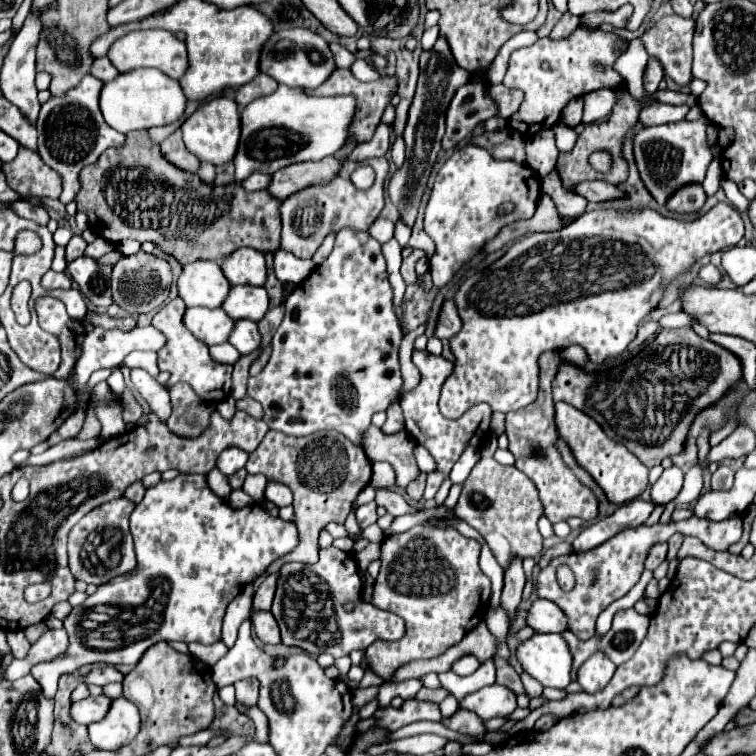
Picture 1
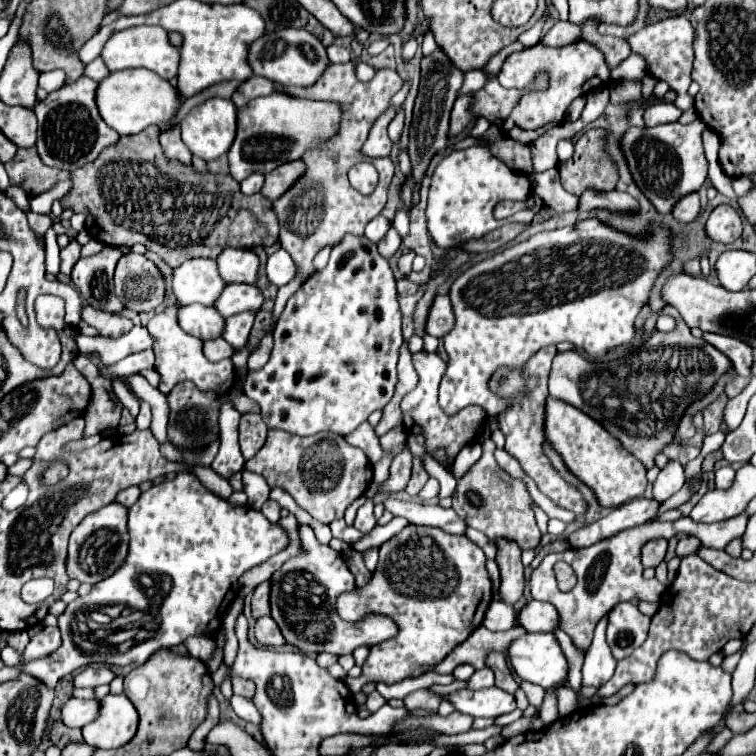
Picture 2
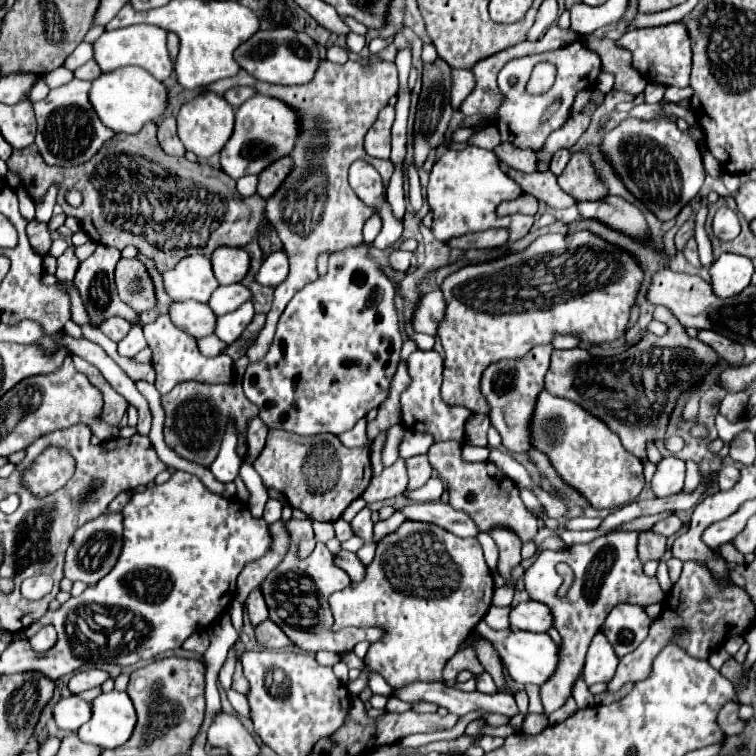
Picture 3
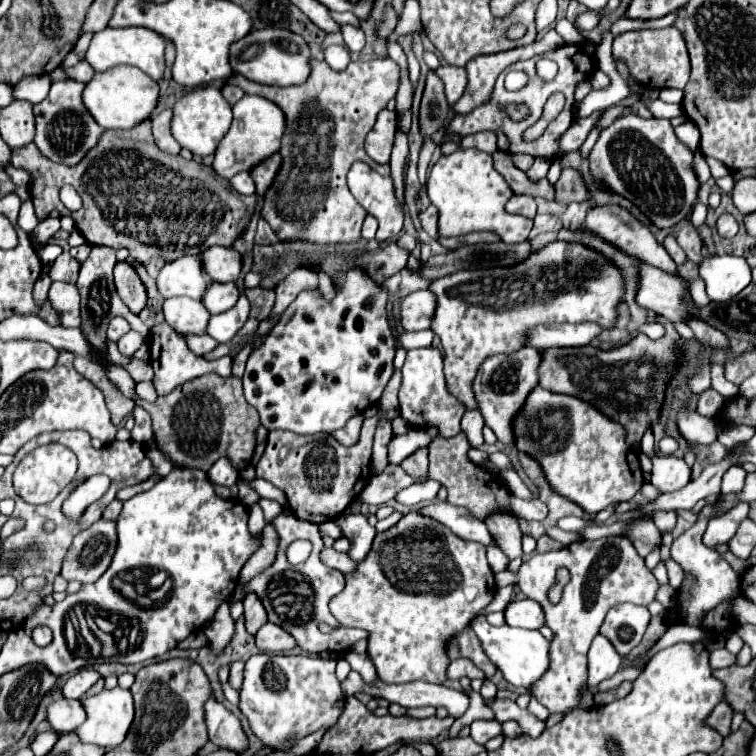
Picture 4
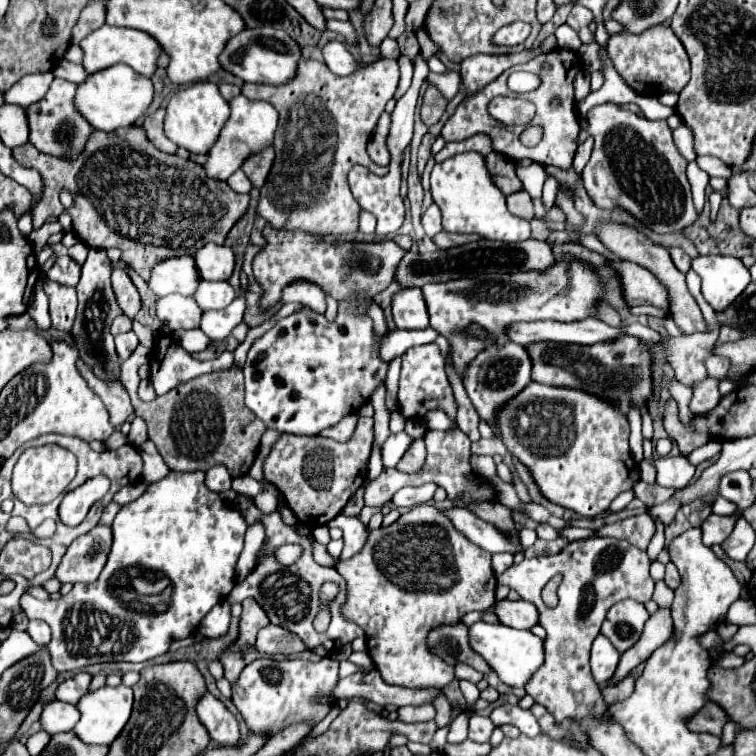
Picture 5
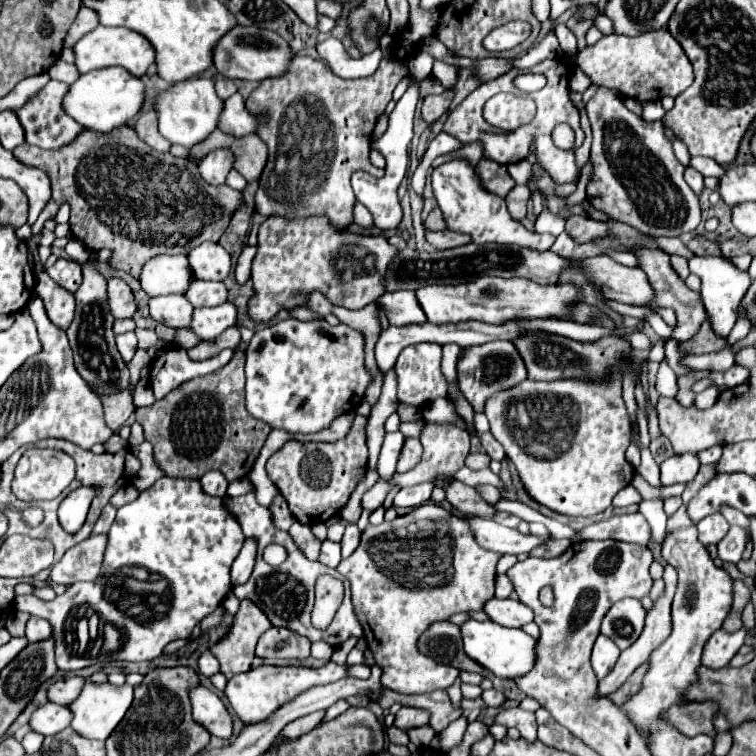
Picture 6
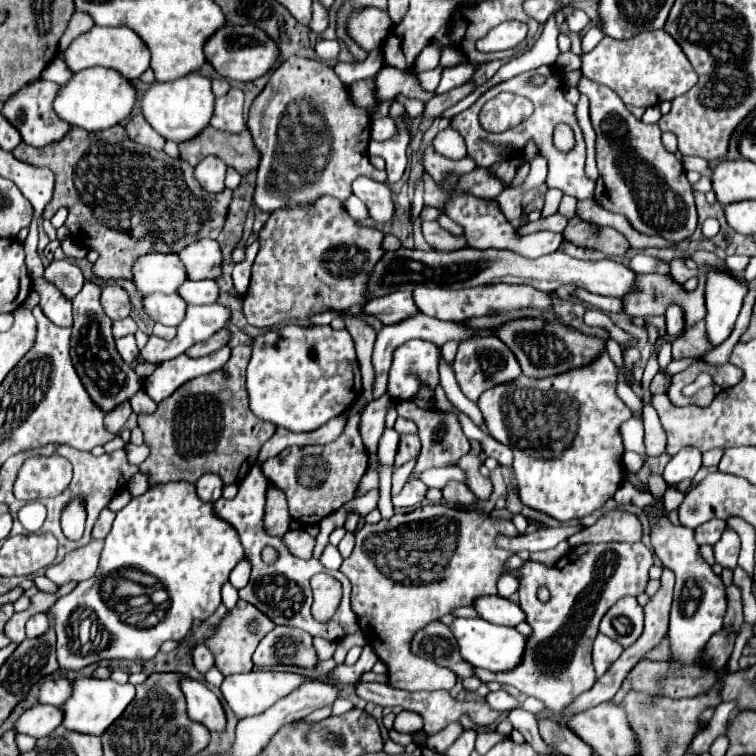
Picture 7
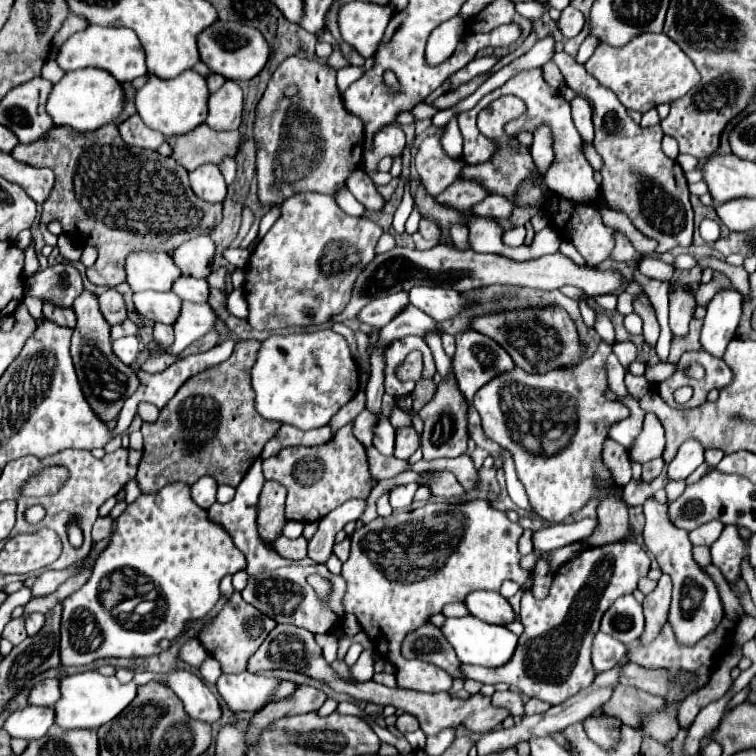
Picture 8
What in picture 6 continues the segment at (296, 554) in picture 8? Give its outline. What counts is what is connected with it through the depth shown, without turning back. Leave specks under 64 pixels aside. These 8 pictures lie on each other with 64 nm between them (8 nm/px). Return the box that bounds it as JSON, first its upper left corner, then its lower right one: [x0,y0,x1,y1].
[288,522,322,560]

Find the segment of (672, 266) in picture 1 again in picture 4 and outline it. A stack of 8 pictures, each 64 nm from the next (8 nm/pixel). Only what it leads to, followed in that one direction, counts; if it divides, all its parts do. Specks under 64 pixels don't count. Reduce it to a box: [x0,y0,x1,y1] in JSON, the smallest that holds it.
[428,214,738,408]

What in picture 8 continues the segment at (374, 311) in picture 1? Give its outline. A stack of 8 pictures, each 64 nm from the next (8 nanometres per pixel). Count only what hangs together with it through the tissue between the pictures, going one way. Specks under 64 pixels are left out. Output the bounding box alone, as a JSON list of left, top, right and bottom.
[252,330,358,430]

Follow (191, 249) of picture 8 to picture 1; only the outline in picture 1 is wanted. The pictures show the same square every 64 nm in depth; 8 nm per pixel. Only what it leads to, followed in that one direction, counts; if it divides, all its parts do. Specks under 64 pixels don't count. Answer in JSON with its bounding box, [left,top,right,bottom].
[222,248,266,286]

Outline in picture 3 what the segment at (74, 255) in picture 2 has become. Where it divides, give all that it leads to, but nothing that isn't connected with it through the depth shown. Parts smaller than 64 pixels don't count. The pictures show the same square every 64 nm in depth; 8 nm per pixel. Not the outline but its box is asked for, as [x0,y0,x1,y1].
[54,246,80,282]

